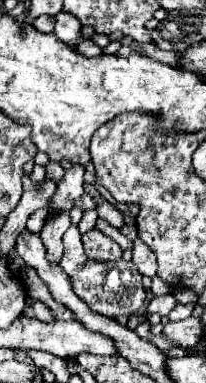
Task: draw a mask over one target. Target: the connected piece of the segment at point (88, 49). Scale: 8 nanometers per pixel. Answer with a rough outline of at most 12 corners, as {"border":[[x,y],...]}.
{"border":[[83,39],[77,51],[85,57],[97,57],[103,51],[91,39]]}

